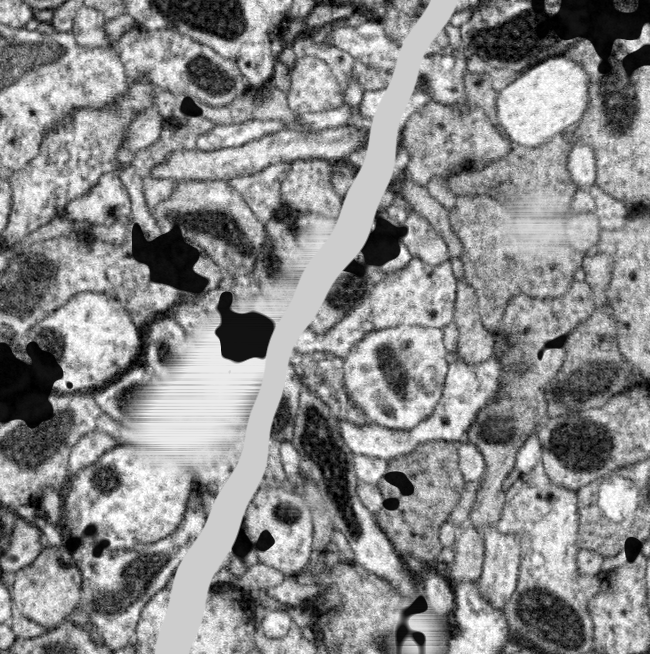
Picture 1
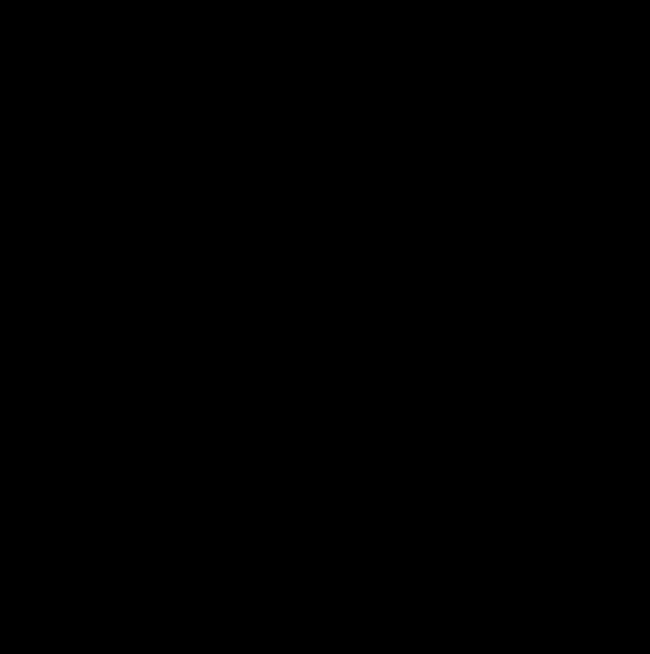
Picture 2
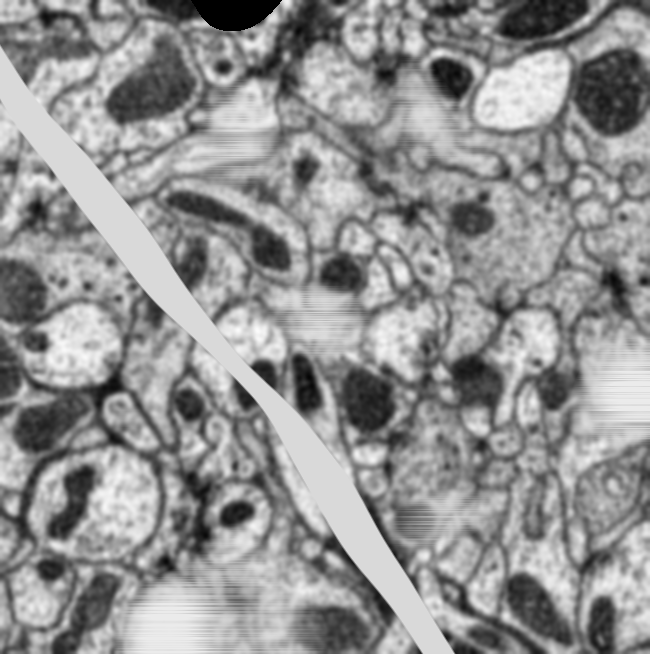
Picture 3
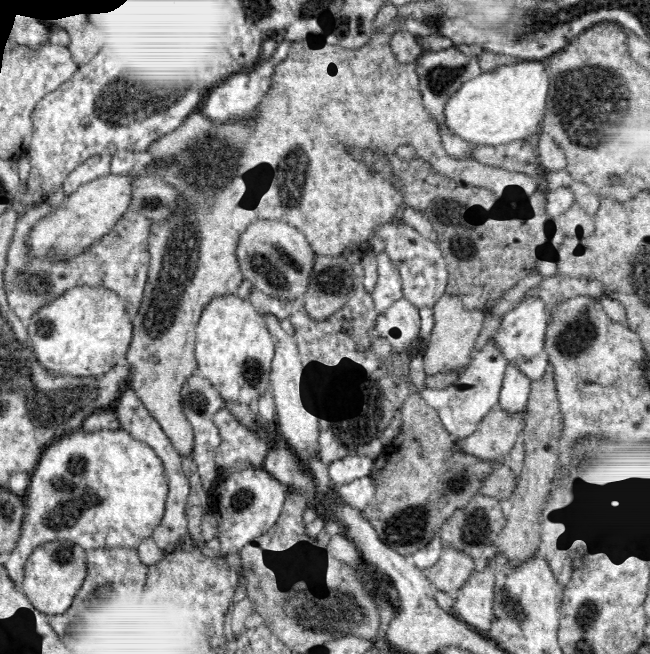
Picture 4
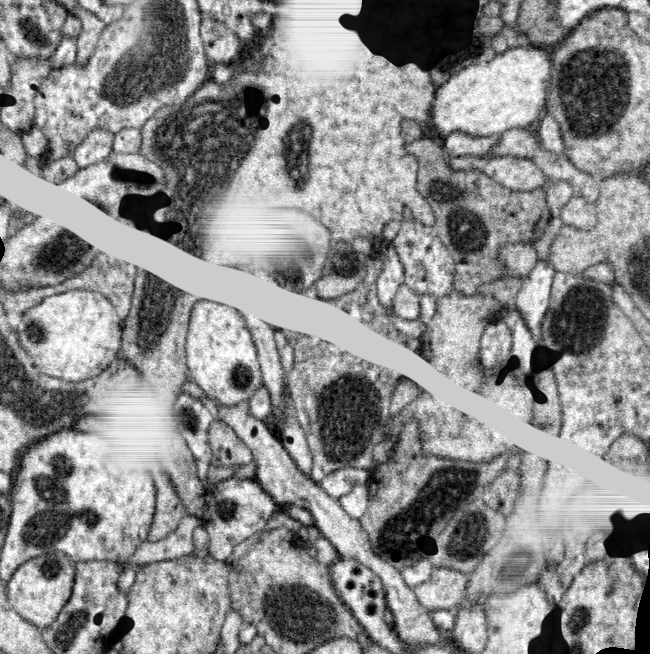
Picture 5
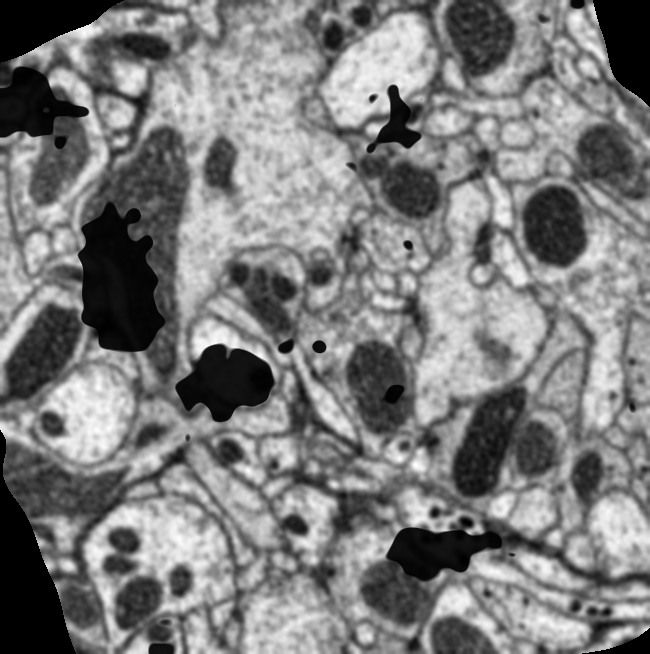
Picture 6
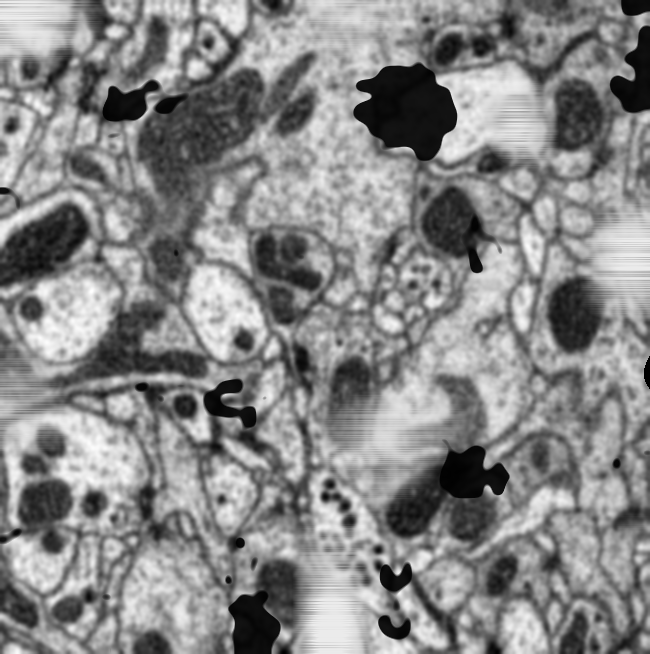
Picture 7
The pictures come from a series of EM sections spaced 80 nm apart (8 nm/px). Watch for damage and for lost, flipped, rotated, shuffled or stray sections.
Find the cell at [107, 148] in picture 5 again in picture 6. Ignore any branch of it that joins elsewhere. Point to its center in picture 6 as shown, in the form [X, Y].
[37, 249]

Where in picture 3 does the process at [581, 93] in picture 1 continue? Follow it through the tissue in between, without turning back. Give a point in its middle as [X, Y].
[528, 95]

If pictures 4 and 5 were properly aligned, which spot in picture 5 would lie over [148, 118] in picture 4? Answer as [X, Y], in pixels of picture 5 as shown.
[155, 104]

